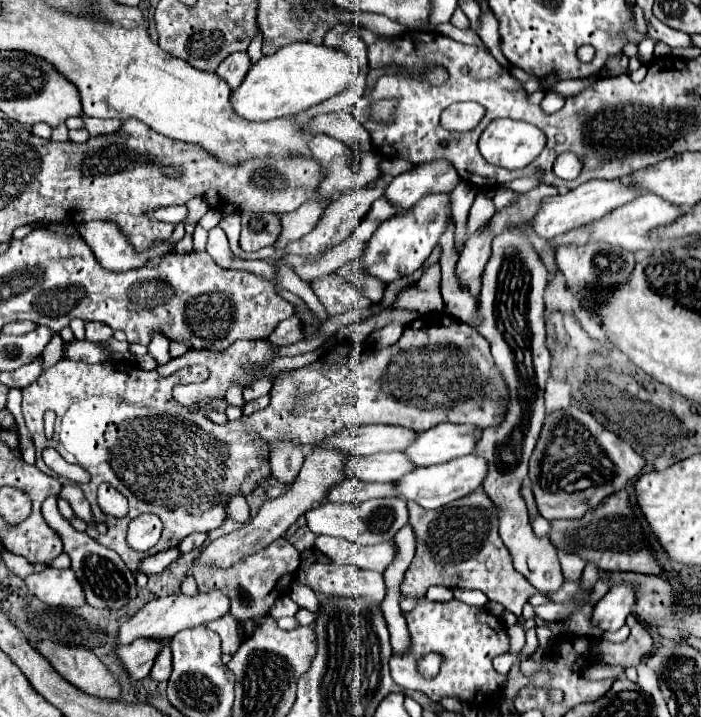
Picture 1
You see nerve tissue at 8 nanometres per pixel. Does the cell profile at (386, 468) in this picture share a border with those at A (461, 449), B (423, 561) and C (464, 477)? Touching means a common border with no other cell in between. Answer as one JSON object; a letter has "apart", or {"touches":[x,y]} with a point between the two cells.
{"A":{"touches":[409,459]},"B":"apart","C":{"touches":[405,475]}}

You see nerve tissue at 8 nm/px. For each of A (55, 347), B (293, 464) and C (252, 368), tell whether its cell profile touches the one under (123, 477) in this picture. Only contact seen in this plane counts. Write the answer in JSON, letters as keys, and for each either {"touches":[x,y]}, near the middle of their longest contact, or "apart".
{"A":{"touches":[54,364]},"B":{"touches":[279,441]},"C":{"touches":[184,384]}}

